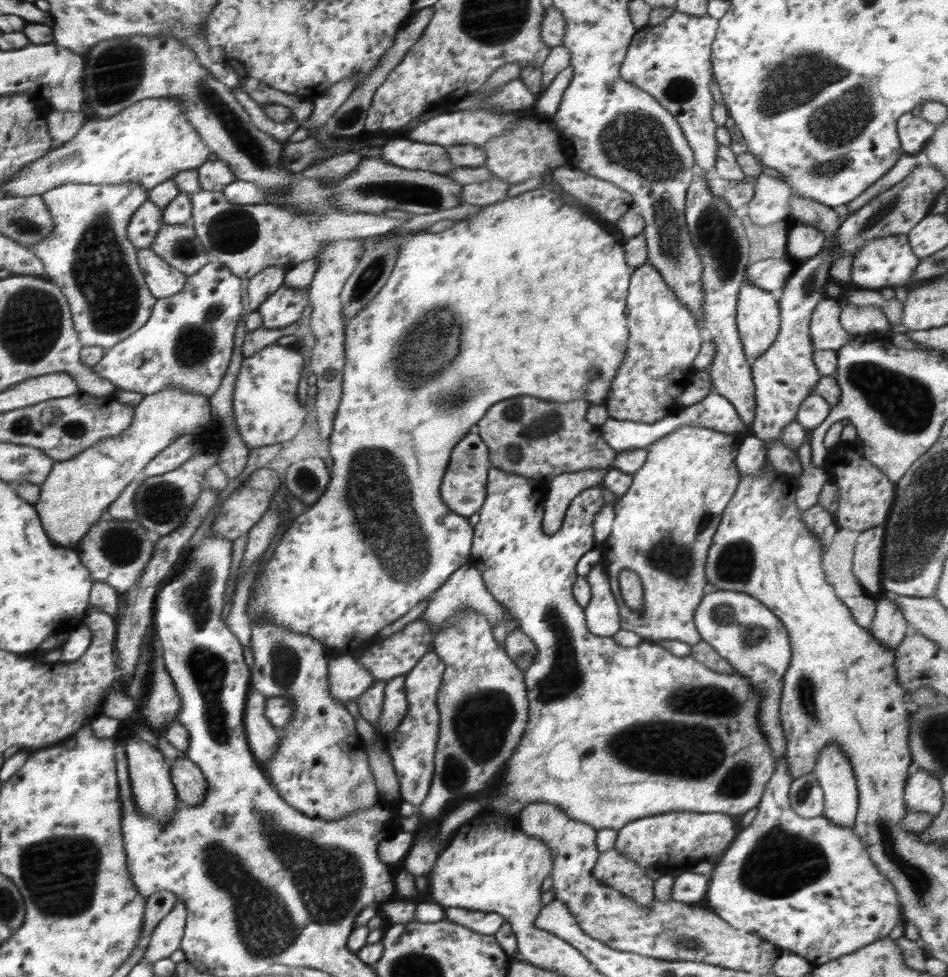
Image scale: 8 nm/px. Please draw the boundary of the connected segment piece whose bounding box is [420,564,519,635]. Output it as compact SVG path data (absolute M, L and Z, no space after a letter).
M469 564L457 568L457 570L449 576L449 579L446 579L446 582L434 594L427 598L427 601L428 606L426 606L424 614L420 616L420 621L426 623L434 635L436 635L437 632L441 630L442 625L444 625L446 621L450 621L452 615L456 615L461 608L471 608L472 611L476 611L476 613L482 613L492 628L496 626L496 623L505 624L507 630L514 630L519 627L516 620L512 620L512 618L504 612L505 608L501 607L501 604L496 601L491 595L491 592L487 590L480 571Z

